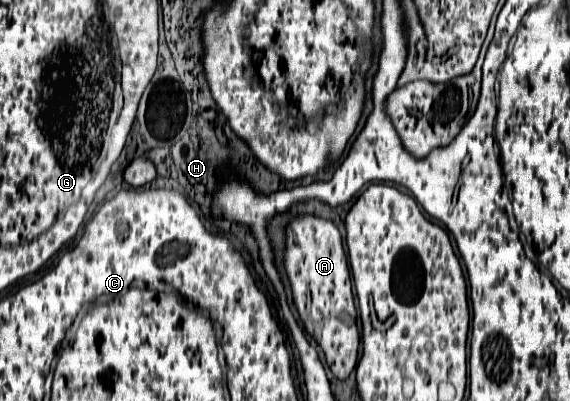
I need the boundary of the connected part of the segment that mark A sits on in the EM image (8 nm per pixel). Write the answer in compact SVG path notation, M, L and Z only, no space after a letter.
M317 216L295 218L287 228L285 270L291 282L295 306L307 332L325 350L331 372L339 380L345 380L357 366L361 336L357 326L357 308L353 302L351 272L337 226Z

